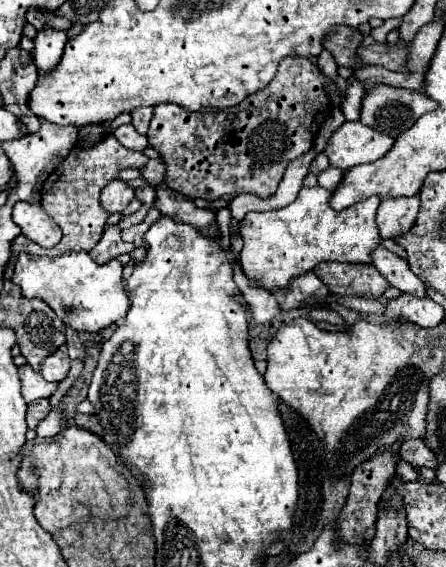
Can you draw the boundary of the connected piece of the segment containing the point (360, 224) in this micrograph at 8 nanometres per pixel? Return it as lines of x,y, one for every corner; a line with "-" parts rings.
322,186
314,188
300,188
296,200
284,208
268,210
268,212
248,212
246,218
240,224
240,234
244,240
244,248
240,254
240,266
248,278
258,278
266,290
274,288
286,288
290,278
300,276
308,270
312,270
318,262
372,262
370,254
380,244
380,234
376,226
376,208
380,204
380,196
370,196
342,212
336,212
330,208
328,200
332,196
332,190
326,190

